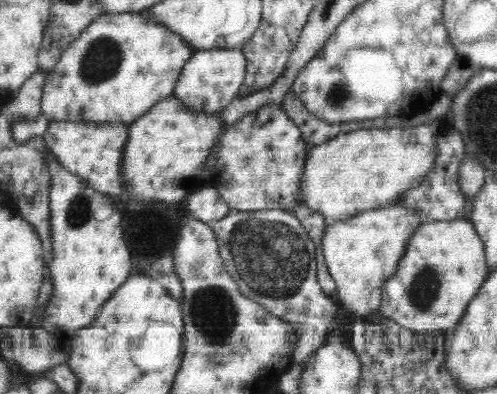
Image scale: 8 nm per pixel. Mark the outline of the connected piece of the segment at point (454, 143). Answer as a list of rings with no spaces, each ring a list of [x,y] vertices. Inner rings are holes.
[[[454,128],[445,130],[445,133],[438,138],[437,148],[439,154],[434,169],[424,176],[422,184],[402,194],[397,204],[404,205],[416,213],[420,212],[422,219],[426,221],[464,219],[470,207],[467,205],[467,197],[458,185],[458,172],[466,152],[460,131]]]

